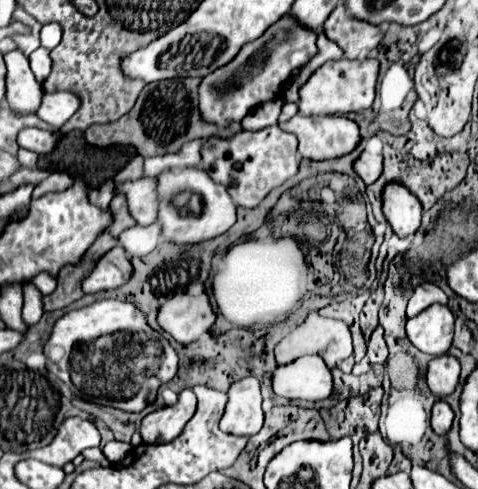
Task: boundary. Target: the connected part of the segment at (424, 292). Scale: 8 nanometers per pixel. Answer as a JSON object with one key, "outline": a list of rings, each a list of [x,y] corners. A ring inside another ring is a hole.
{"outline":[[[423,282],[415,288],[409,306],[407,306],[407,318],[417,316],[419,312],[423,312],[425,308],[429,308],[431,304],[447,304],[447,296],[441,288],[437,288],[431,282]]]}

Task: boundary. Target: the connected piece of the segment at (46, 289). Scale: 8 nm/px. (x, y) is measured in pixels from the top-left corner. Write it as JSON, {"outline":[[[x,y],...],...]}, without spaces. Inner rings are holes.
{"outline":[[[41,272],[41,276],[33,276],[31,284],[41,292],[41,294],[51,294],[57,288],[57,280],[55,276],[51,276],[49,272]]]}

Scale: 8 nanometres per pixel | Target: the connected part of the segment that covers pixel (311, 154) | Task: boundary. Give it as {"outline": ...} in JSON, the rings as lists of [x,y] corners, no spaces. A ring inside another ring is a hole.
{"outline":[[[293,116],[279,124],[299,140],[299,154],[309,160],[327,160],[349,154],[359,144],[359,128],[341,116]]]}

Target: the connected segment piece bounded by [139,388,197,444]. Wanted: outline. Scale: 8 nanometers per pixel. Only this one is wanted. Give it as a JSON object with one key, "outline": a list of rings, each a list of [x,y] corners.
{"outline":[[[187,388],[179,394],[177,404],[165,406],[165,408],[159,408],[159,410],[147,414],[139,428],[143,444],[171,442],[173,438],[177,438],[183,432],[185,424],[195,414],[195,404],[197,404],[197,398],[195,398],[193,390]]]}

